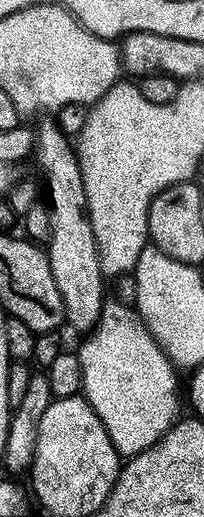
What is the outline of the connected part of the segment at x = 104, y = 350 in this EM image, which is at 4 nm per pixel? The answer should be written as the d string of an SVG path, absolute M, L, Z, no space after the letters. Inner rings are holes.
M119 300L105 301L96 327L85 338L88 339L81 344L80 350L78 349L84 381L83 397L87 398L102 420L116 451L125 459L133 458L154 445L172 427L181 413L179 410L182 390L176 387L177 367L165 356L164 349L148 331L148 325L144 323L139 313L131 305L125 305Z

